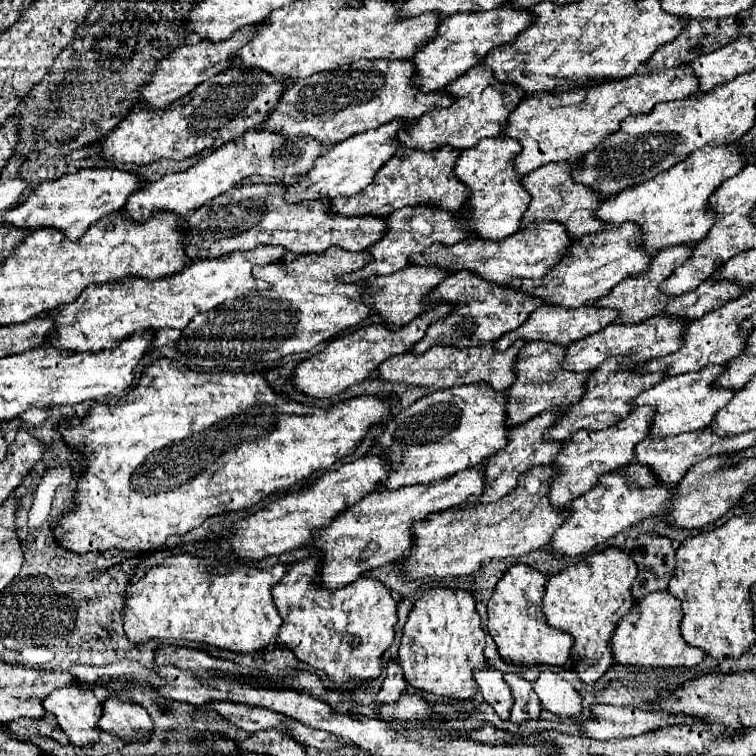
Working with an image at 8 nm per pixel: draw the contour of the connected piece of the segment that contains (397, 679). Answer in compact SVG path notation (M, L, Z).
M388 661L386 677L376 695L376 703L396 703L400 699L400 695L404 693L404 689L406 689L406 681L400 675L398 661Z

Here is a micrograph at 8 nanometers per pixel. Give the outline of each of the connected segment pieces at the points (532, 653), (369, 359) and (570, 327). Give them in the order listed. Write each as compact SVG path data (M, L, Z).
M524 563L512 565L498 581L488 601L488 633L492 635L500 659L512 665L558 665L564 667L570 659L572 637L568 633L552 629L542 613L544 585L548 577Z
M432 307L396 331L390 331L388 327L384 327L384 323L370 323L366 327L348 331L344 335L330 339L326 347L322 347L318 353L310 355L308 359L304 359L294 367L292 371L294 391L304 393L312 399L328 399L342 393L346 387L368 379L368 371L372 371L376 363L382 363L388 357L406 353L408 347L412 347L412 343L422 339L424 331L428 329L428 323L432 323L432 319L440 319L444 311L448 311L448 307Z
M540 305L536 311L530 313L526 323L522 323L514 331L508 331L506 335L502 335L496 341L496 351L506 351L516 339L522 339L522 341L546 341L546 343L554 343L554 345L570 345L570 343L576 343L576 341L580 341L580 339L604 329L614 319L616 319L616 311L600 309L596 305L584 305L584 307L578 307L578 309Z

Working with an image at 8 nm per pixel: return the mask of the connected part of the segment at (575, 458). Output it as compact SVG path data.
M632 411L626 419L618 421L612 427L600 429L600 431L576 431L568 439L564 439L560 453L552 461L556 467L556 475L548 481L550 491L548 499L552 507L564 507L572 499L584 495L584 491L592 489L596 485L596 479L612 473L634 459L634 447L644 439L644 431L648 431L648 411Z

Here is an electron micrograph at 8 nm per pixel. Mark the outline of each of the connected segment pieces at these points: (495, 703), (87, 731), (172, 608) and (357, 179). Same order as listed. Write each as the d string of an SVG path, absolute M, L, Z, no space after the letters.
M486 667L484 671L476 671L474 679L480 685L480 693L486 699L486 703L502 719L508 719L510 717L510 707L512 707L514 699L510 695L510 687L502 679L502 673L496 671L496 669L492 669L492 667Z
M76 687L54 691L44 699L44 709L56 715L72 745L86 749L100 739L98 719L102 717L102 701L98 701L94 691L76 691Z
M192 555L168 557L128 587L124 633L134 645L150 639L188 639L234 653L262 651L276 641L282 625L270 589L284 573L286 567L276 565L272 569L232 567L228 573L216 575Z
M388 123L388 127L380 127L380 131L366 131L364 135L354 135L344 143L332 145L326 153L322 153L314 167L300 175L296 183L288 185L284 199L288 203L302 203L302 201L316 201L316 199L336 199L336 197L350 197L362 191L376 171L396 153L396 143L392 143L392 135L404 127L404 123Z

